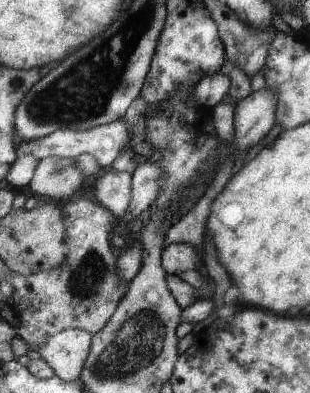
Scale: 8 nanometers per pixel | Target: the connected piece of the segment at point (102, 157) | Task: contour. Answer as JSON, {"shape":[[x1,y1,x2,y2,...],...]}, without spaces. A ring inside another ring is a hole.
{"shape":[[124,119,116,120,114,123,104,124,92,128,91,130,74,131,70,128,62,128,54,130,44,138,33,139,30,141,22,140,20,145,16,148,19,157,23,155,34,156,38,161,45,157,65,157,77,158,78,155,83,153,92,154,98,161,103,169,110,167,110,164,116,157,121,155,129,146,128,143,131,138,128,136,129,123]]}

